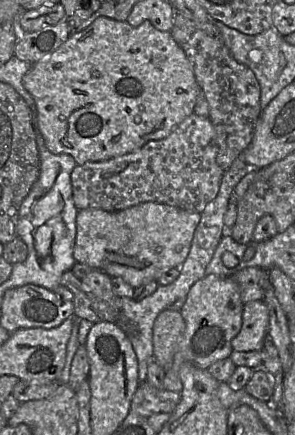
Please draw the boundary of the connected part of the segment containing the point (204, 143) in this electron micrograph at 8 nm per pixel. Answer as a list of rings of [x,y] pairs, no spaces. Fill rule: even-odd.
[[[192,113],[164,139],[149,141],[134,152],[105,161],[76,165],[71,173],[73,201],[78,210],[119,211],[144,202],[157,202],[202,213],[218,194],[224,171],[217,164],[216,132],[209,117]]]

